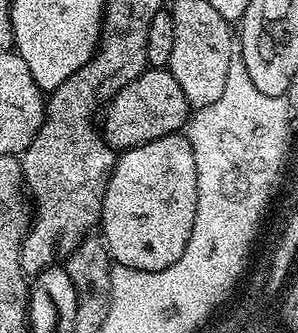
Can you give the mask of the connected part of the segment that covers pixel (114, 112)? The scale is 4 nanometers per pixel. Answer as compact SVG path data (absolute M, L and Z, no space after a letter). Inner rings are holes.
M149 69L137 79L128 80L107 103L103 108L102 134L113 149L140 147L158 137L183 132L190 118L186 93L182 93L182 85L178 85L178 81L166 69Z

